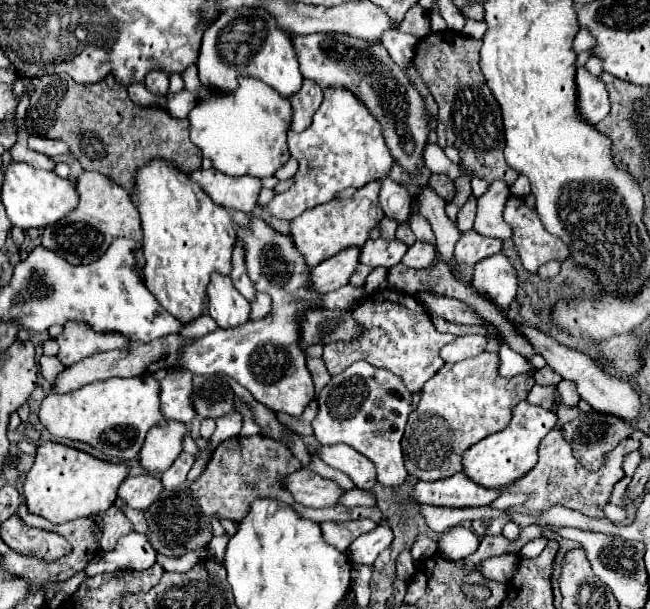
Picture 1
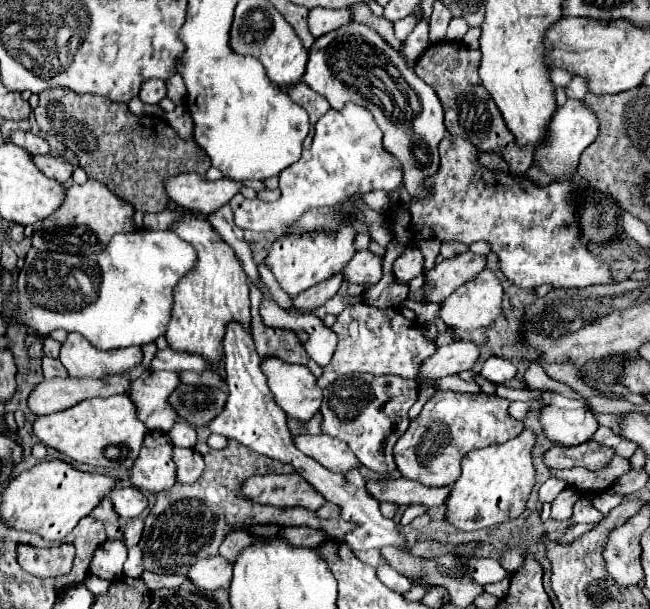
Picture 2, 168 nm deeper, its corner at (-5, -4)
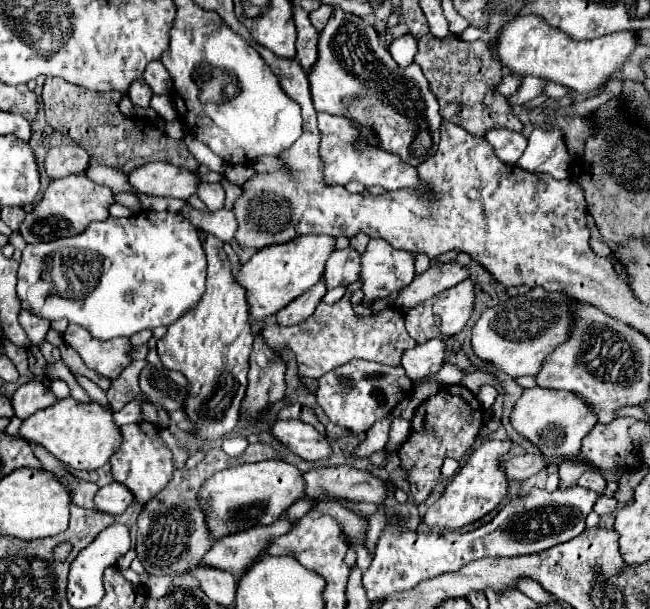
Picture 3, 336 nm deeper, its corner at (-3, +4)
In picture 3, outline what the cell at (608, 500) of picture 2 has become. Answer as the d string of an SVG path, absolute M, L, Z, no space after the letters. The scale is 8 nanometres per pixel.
M600 496L600 500L594 504L594 512L596 512L596 514L600 514L600 516L604 516L604 514L614 512L614 510L616 510L616 506L618 506L618 502L616 502L614 498Z

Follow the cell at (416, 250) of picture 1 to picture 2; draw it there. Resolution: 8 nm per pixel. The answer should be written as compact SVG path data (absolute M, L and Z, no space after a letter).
M408 248L400 258L394 262L394 276L398 282L410 282L412 278L420 276L424 270L424 256L418 248Z

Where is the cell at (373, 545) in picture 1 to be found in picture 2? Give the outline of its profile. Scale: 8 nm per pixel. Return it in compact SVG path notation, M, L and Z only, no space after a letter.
M414 504L412 506L409 506L405 510L398 524L399 530L402 530L405 526L410 524L413 521L413 519L415 519L420 515L423 515L423 512L426 513L427 511L428 511L428 507L424 506L423 504Z

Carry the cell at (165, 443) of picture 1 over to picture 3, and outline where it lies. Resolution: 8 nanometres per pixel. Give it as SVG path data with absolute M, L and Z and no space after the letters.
M144 420L136 424L126 424L126 426L120 426L120 434L122 434L122 444L110 456L112 478L114 482L126 486L134 494L134 500L140 506L144 506L150 498L154 498L170 482L170 476L174 470L172 452L164 444L164 440L158 436L156 424L150 424Z

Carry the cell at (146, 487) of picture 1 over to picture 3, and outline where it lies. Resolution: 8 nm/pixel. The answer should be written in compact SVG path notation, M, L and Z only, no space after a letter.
M118 482L102 486L94 496L94 510L110 516L120 516L130 504L134 496L130 496L128 488L122 488Z

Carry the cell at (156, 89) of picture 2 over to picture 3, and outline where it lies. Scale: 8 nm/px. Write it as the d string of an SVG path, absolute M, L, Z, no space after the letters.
M138 78L138 80L134 80L134 82L130 84L130 88L128 88L128 98L132 100L134 106L146 108L146 106L150 104L152 90L150 90L150 86L148 86L142 78Z

